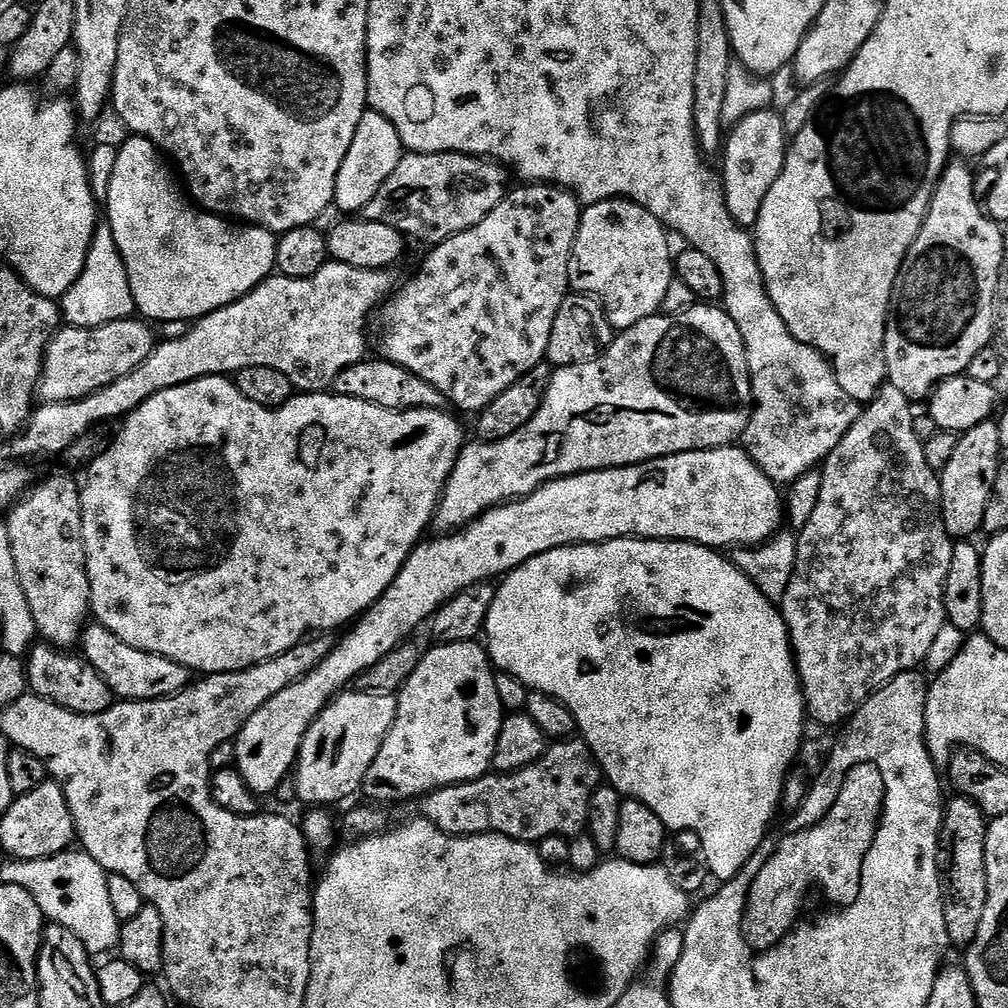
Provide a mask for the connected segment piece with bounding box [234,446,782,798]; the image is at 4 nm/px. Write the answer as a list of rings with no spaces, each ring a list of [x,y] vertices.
[[[729,446],[727,448],[707,448],[705,452],[683,452],[682,454],[674,454],[673,456],[663,456],[657,460],[648,460],[644,464],[627,464],[624,468],[603,468],[597,472],[580,472],[576,476],[563,476],[557,480],[550,480],[538,490],[534,490],[522,500],[509,500],[506,504],[499,504],[496,508],[491,508],[488,512],[484,512],[478,519],[470,521],[463,530],[457,530],[447,534],[437,535],[437,540],[431,538],[425,539],[417,544],[411,554],[406,558],[406,562],[402,566],[402,570],[394,578],[394,582],[382,594],[382,598],[378,598],[378,602],[373,604],[363,616],[359,617],[343,633],[345,634],[341,640],[337,639],[332,645],[330,654],[318,666],[314,666],[314,670],[310,670],[310,674],[306,674],[306,678],[302,678],[298,682],[294,682],[290,686],[286,686],[286,690],[282,690],[278,694],[274,694],[274,698],[270,698],[260,709],[254,713],[250,719],[242,726],[242,730],[237,734],[234,741],[236,745],[236,758],[234,767],[237,772],[242,774],[242,778],[246,782],[246,786],[251,792],[256,793],[257,797],[265,798],[284,779],[289,779],[290,773],[296,767],[296,760],[300,756],[300,747],[306,738],[306,734],[310,730],[310,726],[318,718],[318,714],[322,714],[322,710],[327,704],[331,704],[337,696],[341,695],[355,681],[357,676],[361,676],[366,670],[370,670],[370,666],[374,666],[374,662],[386,658],[386,654],[390,654],[390,650],[394,650],[399,644],[405,643],[409,639],[408,636],[415,628],[420,628],[431,621],[435,612],[450,598],[454,598],[459,592],[467,592],[475,584],[483,584],[485,582],[495,581],[497,578],[503,578],[508,573],[513,572],[516,568],[520,568],[530,558],[534,558],[543,552],[549,552],[555,548],[567,548],[569,544],[602,544],[606,540],[618,540],[621,538],[643,538],[646,540],[691,540],[693,544],[704,544],[708,548],[717,550],[728,550],[731,544],[735,546],[755,546],[767,543],[782,528],[782,492],[776,481],[768,477],[763,470],[756,465],[753,460],[748,457],[747,452],[740,446]]]

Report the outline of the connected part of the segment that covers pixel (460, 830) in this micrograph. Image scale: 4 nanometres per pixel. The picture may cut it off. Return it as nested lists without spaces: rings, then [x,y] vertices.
[[[580,738],[553,743],[540,760],[517,772],[493,771],[464,784],[437,788],[419,801],[419,815],[447,836],[497,832],[535,845],[551,836],[575,838],[587,829],[590,798],[601,787],[596,756]]]

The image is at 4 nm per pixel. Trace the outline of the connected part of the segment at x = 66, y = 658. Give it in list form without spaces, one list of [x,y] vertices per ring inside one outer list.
[[[43,642],[37,643],[26,657],[28,666],[28,686],[35,695],[54,702],[71,712],[78,714],[102,714],[111,708],[114,697],[110,686],[90,666],[88,661],[79,655],[57,650]]]

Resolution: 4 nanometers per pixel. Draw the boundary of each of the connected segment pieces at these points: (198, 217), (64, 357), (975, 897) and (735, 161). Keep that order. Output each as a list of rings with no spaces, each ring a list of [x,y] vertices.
[[[129,135],[127,139],[119,145],[118,162],[114,162],[114,178],[110,178],[106,197],[106,223],[111,226],[114,242],[124,259],[137,313],[145,321],[165,320],[172,324],[175,320],[201,320],[214,310],[236,303],[273,275],[277,241],[273,233],[201,210],[186,195],[159,148],[141,136]]]
[[[140,318],[110,322],[97,328],[61,327],[60,331],[52,337],[44,355],[44,369],[38,385],[39,399],[45,404],[81,400],[106,386],[110,386],[110,382],[118,382],[118,378],[126,378],[126,374],[130,374],[142,362],[146,362],[148,355],[155,350],[158,337],[152,333],[152,328],[151,323]]]
[[[953,795],[944,805],[944,821],[940,827],[940,871],[944,886],[944,917],[948,943],[953,949],[966,950],[978,938],[978,926],[982,926],[982,914],[986,914],[988,879],[986,878],[986,834],[989,817],[973,800]]]
[[[763,108],[752,112],[739,120],[735,128],[727,133],[726,143],[722,148],[724,156],[724,172],[722,183],[726,206],[742,227],[752,230],[758,222],[758,214],[762,214],[762,202],[766,202],[766,194],[770,194],[770,186],[778,182],[784,169],[784,159],[788,157],[790,137],[784,129],[784,118],[779,111]]]

